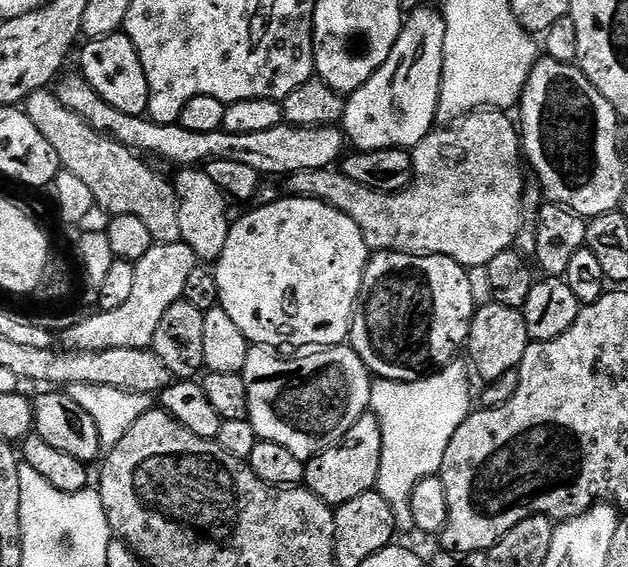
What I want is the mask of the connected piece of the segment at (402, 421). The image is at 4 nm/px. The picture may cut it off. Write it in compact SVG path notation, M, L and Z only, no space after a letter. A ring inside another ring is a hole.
M452 362L421 380L381 380L371 385L370 411L381 422L381 470L377 491L393 510L395 527L400 533L415 527L411 509L411 491L417 482L436 475L442 469L445 450L457 426L471 415L472 373L466 363Z

